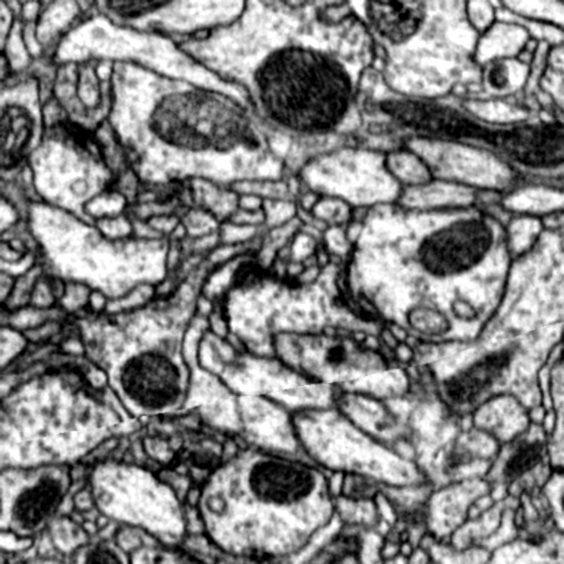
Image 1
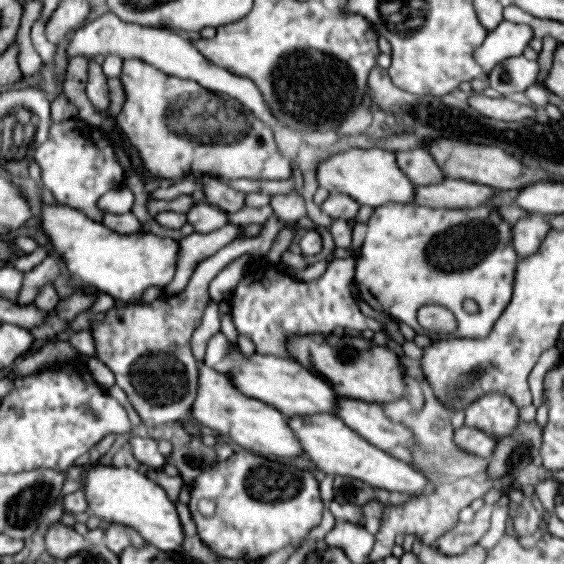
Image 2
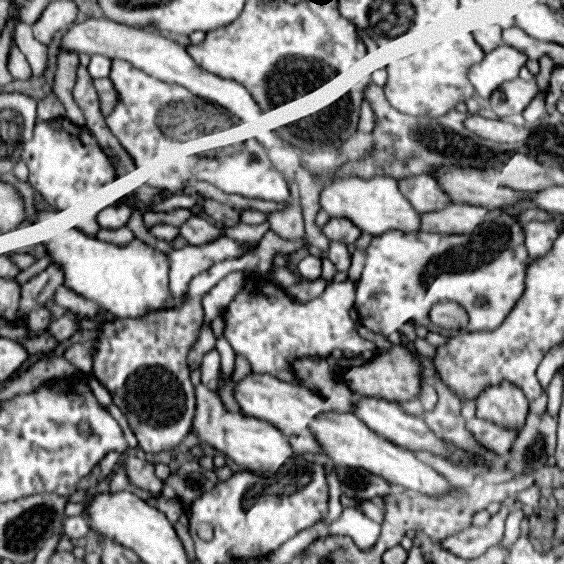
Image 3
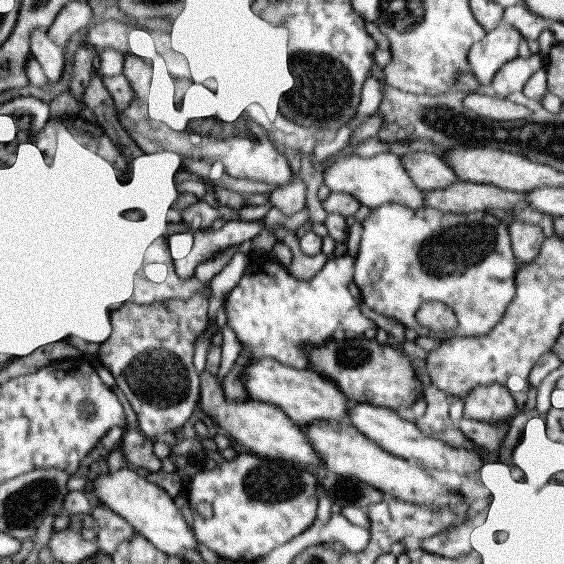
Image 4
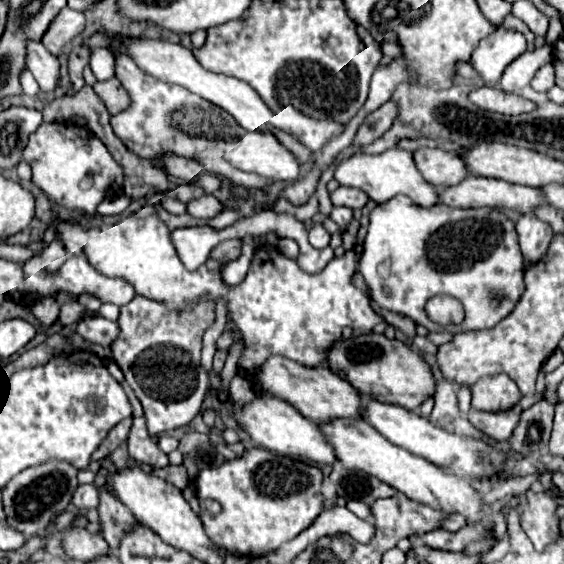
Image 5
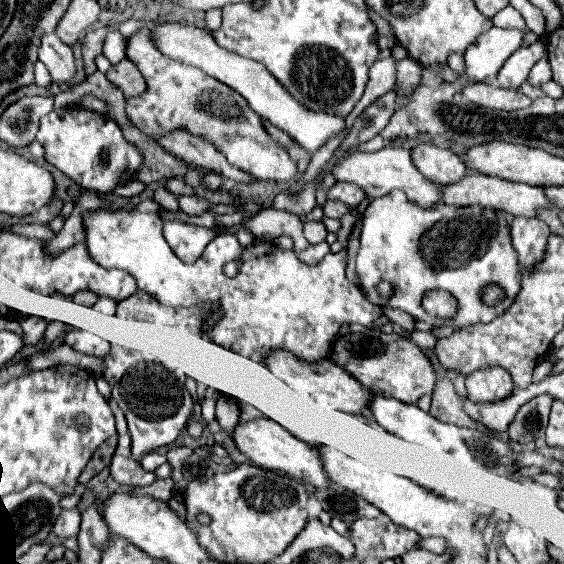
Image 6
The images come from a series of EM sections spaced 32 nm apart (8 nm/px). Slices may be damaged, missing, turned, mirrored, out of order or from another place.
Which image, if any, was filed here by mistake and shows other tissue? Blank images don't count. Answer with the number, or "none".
none

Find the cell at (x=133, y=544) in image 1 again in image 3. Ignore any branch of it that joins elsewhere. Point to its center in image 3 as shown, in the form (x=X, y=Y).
(x=116, y=559)

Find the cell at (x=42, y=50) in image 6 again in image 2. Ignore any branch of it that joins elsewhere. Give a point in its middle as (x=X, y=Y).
(x=47, y=50)

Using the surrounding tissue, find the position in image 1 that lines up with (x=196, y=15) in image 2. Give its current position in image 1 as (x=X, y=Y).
(x=188, y=17)

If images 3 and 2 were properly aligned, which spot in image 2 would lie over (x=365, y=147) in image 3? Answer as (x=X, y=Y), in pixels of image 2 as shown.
(x=366, y=124)

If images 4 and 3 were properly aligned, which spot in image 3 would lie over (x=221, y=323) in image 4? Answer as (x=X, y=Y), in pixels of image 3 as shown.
(x=216, y=338)

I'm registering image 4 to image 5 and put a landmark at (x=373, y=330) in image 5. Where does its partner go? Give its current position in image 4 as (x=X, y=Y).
(x=365, y=335)

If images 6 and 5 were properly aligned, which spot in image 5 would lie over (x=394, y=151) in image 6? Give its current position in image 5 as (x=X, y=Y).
(x=398, y=155)

